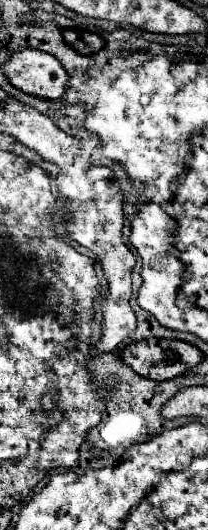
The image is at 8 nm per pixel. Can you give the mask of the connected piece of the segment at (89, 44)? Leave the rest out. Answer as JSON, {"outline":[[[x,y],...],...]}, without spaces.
{"outline":[[[65,30],[63,38],[79,54],[95,54],[105,46],[105,40],[99,34],[85,32],[85,30]]]}

